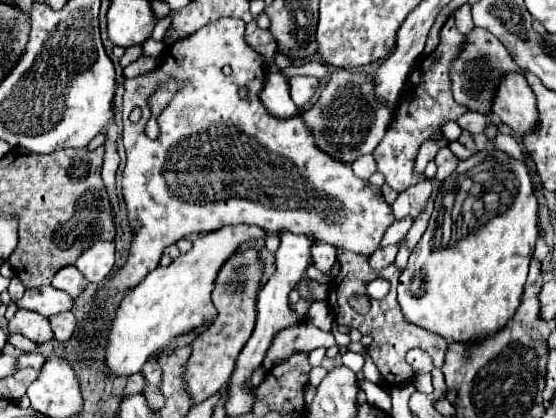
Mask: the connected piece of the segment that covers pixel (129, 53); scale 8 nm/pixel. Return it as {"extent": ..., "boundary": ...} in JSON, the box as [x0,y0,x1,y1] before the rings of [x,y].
{"extent":[120,45,142,68],"boundary":[[[135,45],[126,48],[124,55],[120,58],[120,64],[122,68],[128,66],[128,64],[136,61],[142,55],[142,45]]]}

